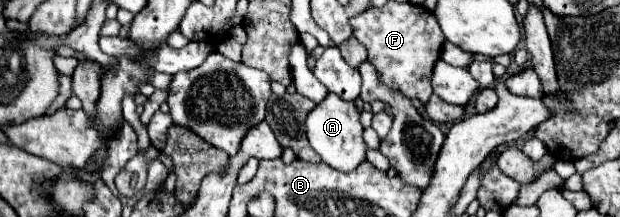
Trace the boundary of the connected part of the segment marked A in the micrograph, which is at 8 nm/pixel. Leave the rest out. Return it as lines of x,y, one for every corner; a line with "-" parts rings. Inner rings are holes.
328,93
328,97
322,101
322,105
316,105
316,109
308,113
306,127
308,127
310,145
318,151
322,161
326,165
330,165
332,169
350,173
362,161
366,161
366,143
362,139
364,129
360,125
360,113
352,101
342,101
338,95

